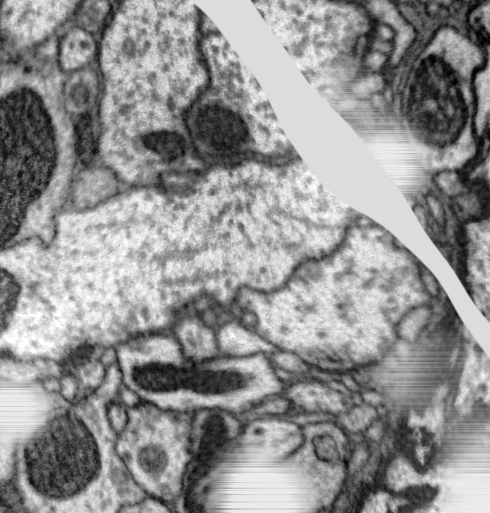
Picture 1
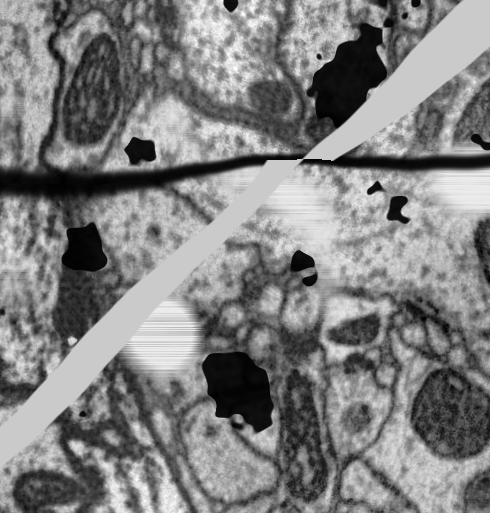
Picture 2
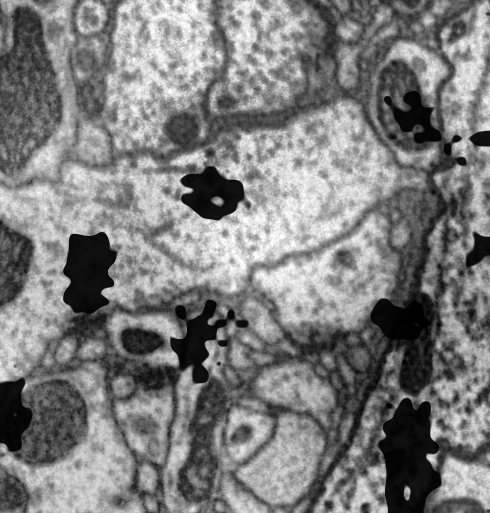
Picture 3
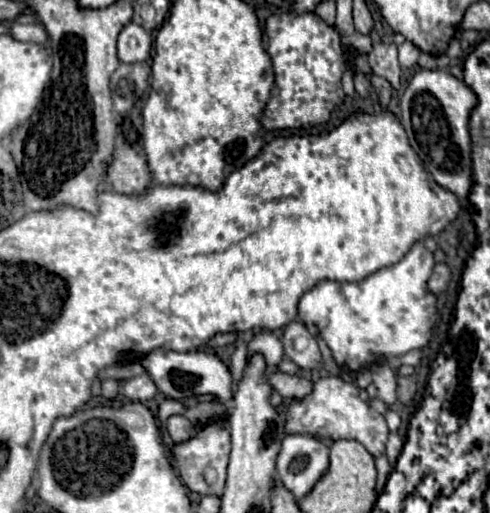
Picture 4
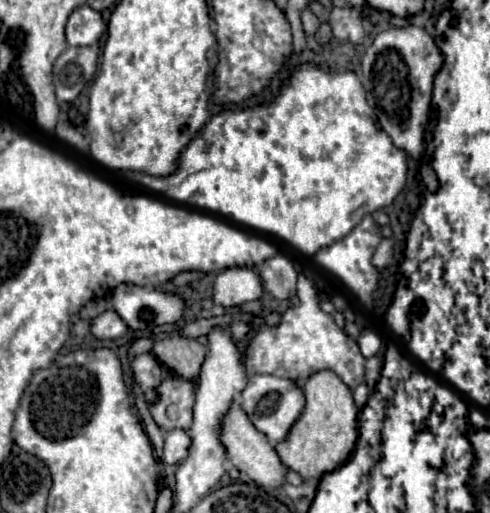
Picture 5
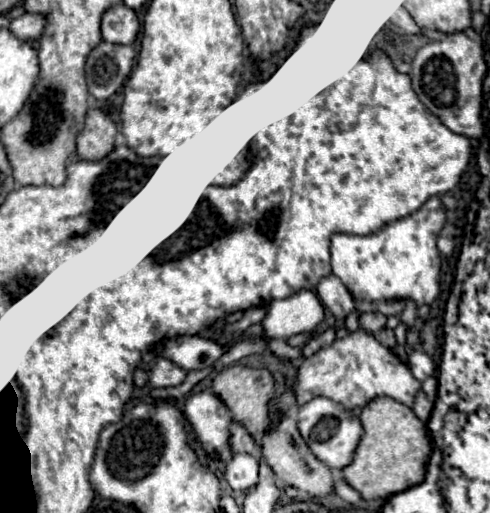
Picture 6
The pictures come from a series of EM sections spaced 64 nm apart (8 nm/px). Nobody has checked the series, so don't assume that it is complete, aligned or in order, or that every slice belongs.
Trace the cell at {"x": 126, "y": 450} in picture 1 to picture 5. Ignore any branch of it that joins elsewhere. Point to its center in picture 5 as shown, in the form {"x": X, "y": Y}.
{"x": 174, "y": 409}

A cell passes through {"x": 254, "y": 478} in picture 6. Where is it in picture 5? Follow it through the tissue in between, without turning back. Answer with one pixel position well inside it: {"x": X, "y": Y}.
{"x": 177, "y": 443}

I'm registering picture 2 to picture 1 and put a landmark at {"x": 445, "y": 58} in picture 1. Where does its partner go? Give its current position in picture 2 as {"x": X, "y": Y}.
{"x": 90, "y": 44}

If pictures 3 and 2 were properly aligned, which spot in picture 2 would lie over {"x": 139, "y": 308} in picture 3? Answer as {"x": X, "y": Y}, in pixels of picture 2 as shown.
{"x": 368, "y": 295}

